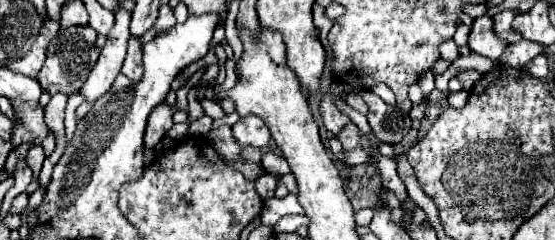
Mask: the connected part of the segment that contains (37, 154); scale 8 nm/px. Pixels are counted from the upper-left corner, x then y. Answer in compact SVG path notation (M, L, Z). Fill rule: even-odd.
M33 145L33 147L29 149L29 153L27 153L27 163L29 163L29 167L33 169L35 175L41 171L41 163L43 163L43 159L45 159L43 147L41 147L41 145Z

